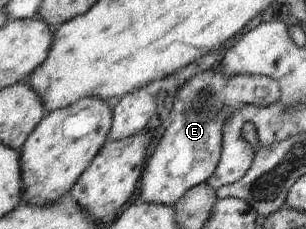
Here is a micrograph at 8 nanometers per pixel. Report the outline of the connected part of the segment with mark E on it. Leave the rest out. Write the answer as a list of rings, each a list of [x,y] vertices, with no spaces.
[[[214,69],[180,83],[166,130],[141,174],[136,199],[145,204],[173,206],[188,189],[207,181],[217,169],[225,118],[241,106],[270,106],[280,97],[277,81],[263,75],[226,76]]]

